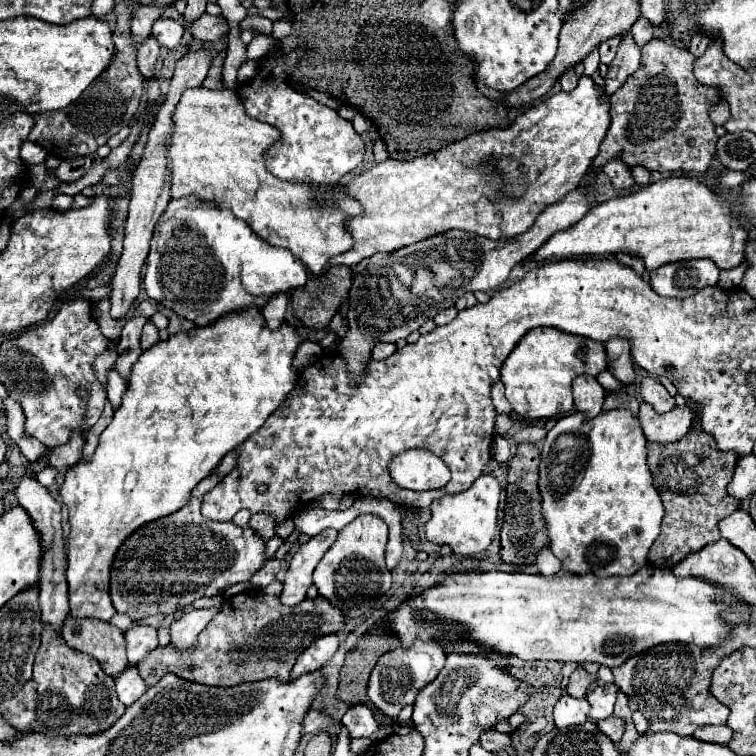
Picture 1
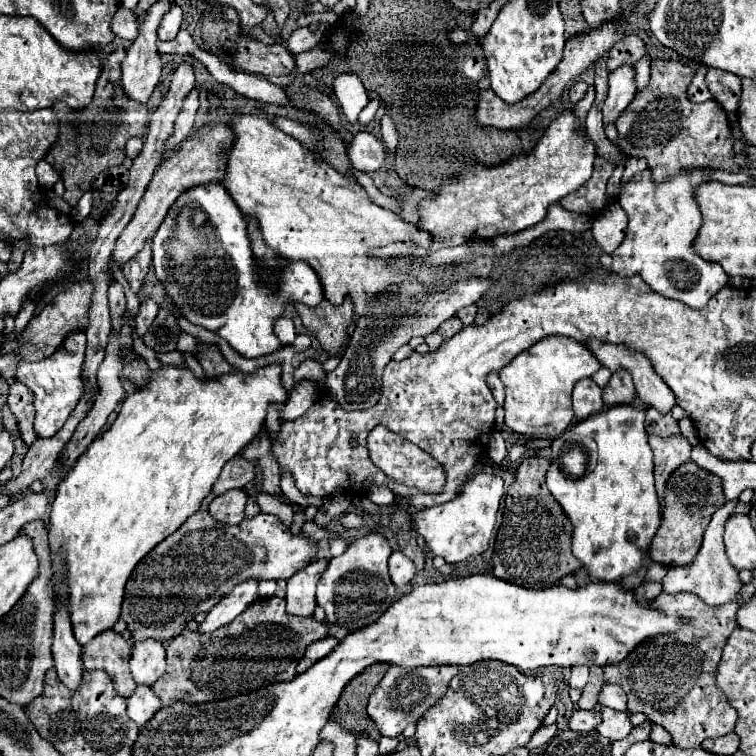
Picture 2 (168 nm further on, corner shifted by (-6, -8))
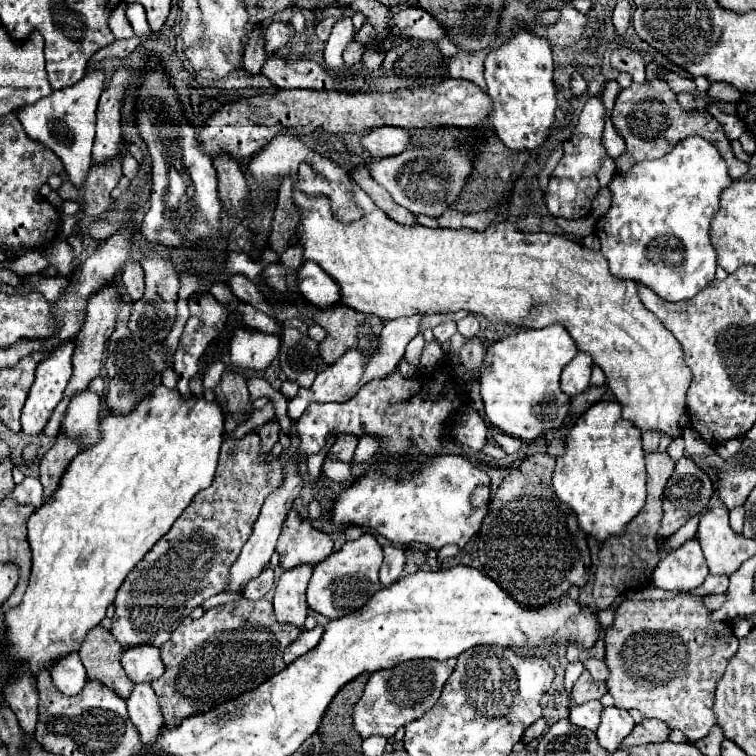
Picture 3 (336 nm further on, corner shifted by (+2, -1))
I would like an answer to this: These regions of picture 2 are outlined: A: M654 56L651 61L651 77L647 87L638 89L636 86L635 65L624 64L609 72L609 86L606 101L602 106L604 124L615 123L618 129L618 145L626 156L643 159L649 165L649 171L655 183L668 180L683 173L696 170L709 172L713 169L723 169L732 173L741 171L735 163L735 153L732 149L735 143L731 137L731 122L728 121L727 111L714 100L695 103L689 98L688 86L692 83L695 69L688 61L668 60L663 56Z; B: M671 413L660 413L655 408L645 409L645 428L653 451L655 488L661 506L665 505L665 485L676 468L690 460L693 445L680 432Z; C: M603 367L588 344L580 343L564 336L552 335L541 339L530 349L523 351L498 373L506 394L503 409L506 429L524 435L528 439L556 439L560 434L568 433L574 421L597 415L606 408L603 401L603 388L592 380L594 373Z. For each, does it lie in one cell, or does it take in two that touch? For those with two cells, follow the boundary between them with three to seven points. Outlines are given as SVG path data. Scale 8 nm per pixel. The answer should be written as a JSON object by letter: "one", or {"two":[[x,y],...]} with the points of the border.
{"A":{"two":[[639,89],[627,107],[615,119],[615,122]]},"B":{"two":[[680,433],[677,432],[668,436],[649,434]]},"C":{"two":[[591,378],[582,378],[573,387],[571,407],[576,420]]}}

